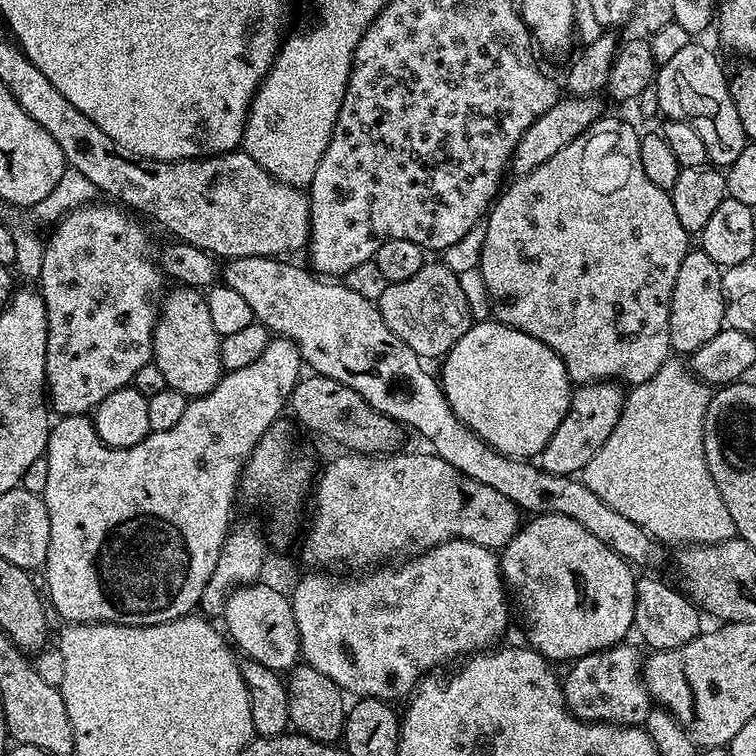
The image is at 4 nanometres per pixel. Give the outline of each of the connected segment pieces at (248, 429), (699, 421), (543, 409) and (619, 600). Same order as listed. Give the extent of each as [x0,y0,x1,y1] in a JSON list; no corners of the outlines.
[[42,338,302,626],[582,359,736,546],[438,318,574,458],[498,514,636,662]]

